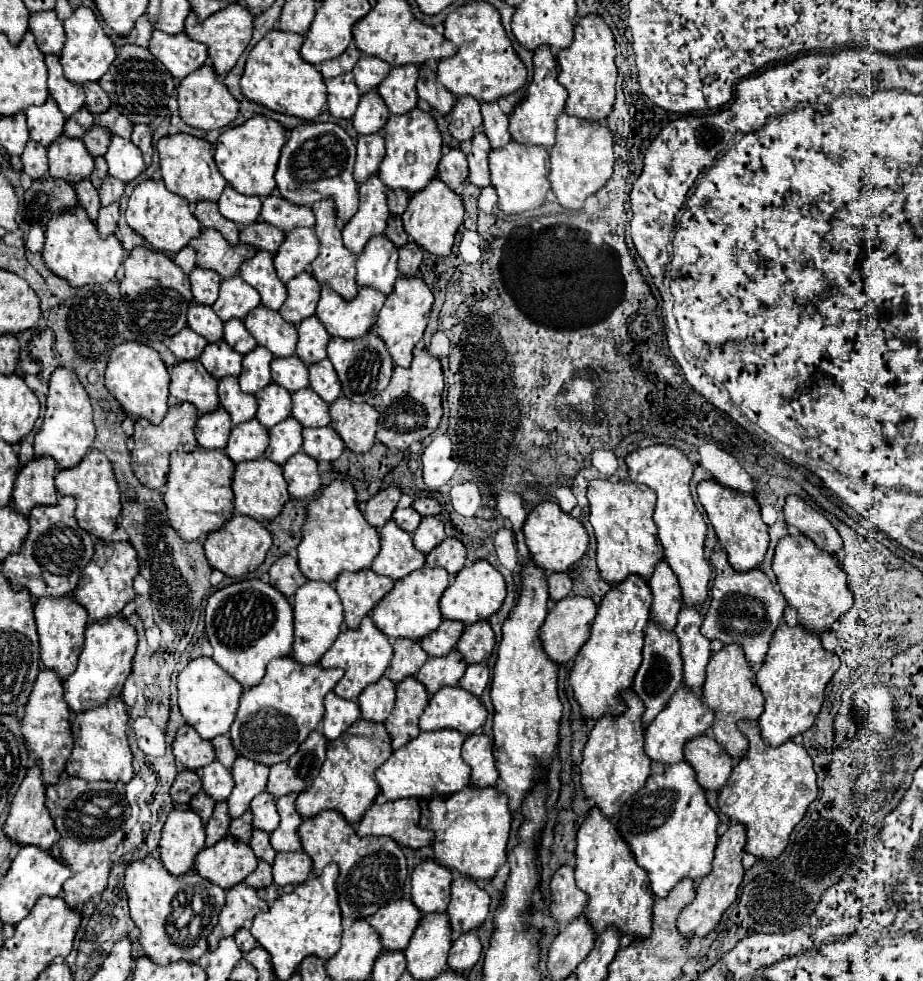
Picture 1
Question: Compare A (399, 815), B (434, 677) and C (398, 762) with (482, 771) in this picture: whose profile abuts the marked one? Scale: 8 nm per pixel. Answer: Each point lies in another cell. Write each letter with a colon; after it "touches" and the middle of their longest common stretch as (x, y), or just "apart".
A: apart
B: apart
C: touches (465, 761)

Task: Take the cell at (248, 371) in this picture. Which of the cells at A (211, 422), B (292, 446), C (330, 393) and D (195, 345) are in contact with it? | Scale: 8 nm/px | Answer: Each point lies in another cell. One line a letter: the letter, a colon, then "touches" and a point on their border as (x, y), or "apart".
A: apart
B: apart
C: apart
D: apart

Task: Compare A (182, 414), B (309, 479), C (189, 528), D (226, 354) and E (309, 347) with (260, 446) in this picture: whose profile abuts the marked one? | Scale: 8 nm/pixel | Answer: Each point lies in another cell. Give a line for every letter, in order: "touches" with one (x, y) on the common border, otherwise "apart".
A: apart
B: apart
C: touches (228, 456)
D: apart
E: apart

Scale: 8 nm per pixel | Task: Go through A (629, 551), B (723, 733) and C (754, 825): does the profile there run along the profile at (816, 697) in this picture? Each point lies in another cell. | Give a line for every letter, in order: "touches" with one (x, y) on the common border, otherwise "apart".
A: apart
B: touches (761, 694)
C: touches (770, 744)

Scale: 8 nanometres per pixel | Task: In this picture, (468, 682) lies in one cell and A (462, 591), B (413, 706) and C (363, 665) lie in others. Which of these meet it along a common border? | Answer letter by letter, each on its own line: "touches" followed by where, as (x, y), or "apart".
A: apart
B: apart
C: apart

